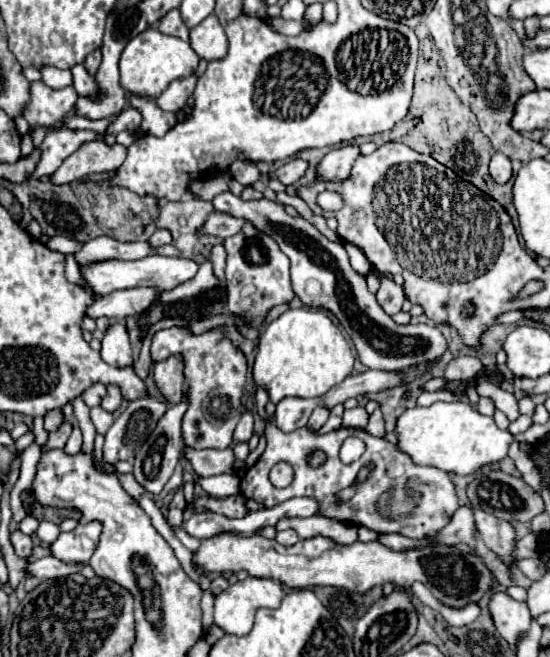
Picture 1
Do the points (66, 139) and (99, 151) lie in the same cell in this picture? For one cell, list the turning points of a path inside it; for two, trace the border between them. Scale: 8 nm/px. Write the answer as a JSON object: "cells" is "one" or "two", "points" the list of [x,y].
{"cells":"two","points":[[50,176],[60,167],[66,157],[75,153],[86,141],[104,139]]}

